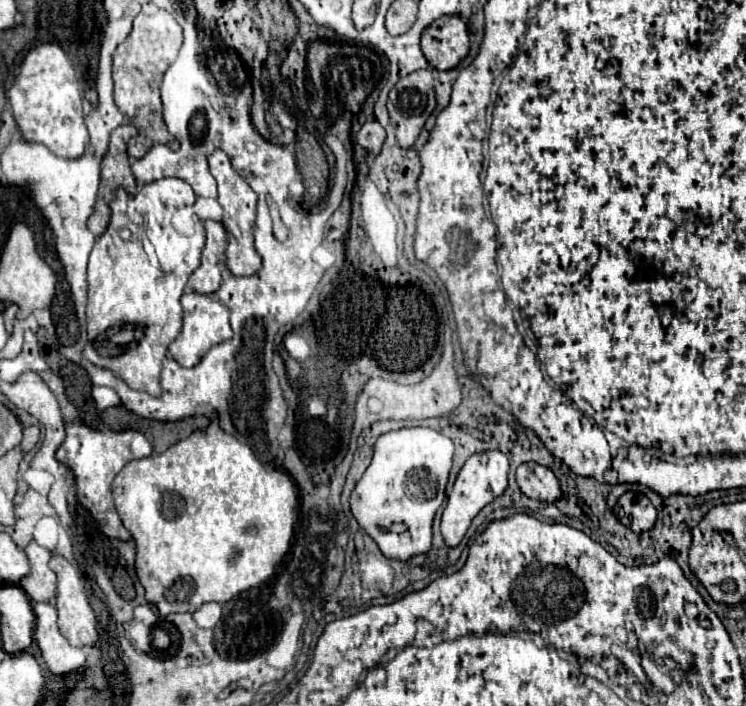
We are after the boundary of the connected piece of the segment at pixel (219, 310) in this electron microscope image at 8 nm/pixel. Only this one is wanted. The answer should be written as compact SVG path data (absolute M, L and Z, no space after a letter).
M184 293L182 295L182 307L184 307L184 323L180 335L170 343L168 353L170 357L180 363L182 367L194 367L200 363L202 355L206 351L226 339L232 337L232 327L230 327L230 309L220 303L214 295L202 295L202 293Z

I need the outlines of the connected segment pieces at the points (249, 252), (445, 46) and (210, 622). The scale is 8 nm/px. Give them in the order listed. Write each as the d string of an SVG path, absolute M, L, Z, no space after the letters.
M216 149L210 157L208 157L208 163L210 163L210 171L218 183L218 203L222 205L224 209L224 215L222 215L222 223L228 231L228 249L226 249L226 263L228 263L228 269L238 275L238 277L244 277L244 275L254 275L262 269L262 257L254 251L254 223L256 223L256 203L258 203L258 197L256 193L250 189L250 185L246 183L246 179L242 179L228 155L222 151L222 149Z
M458 15L436 19L422 33L422 51L434 69L454 69L470 51L466 23Z
M204 603L196 613L194 613L194 621L198 623L198 627L216 627L218 621L222 619L222 605L220 603Z

